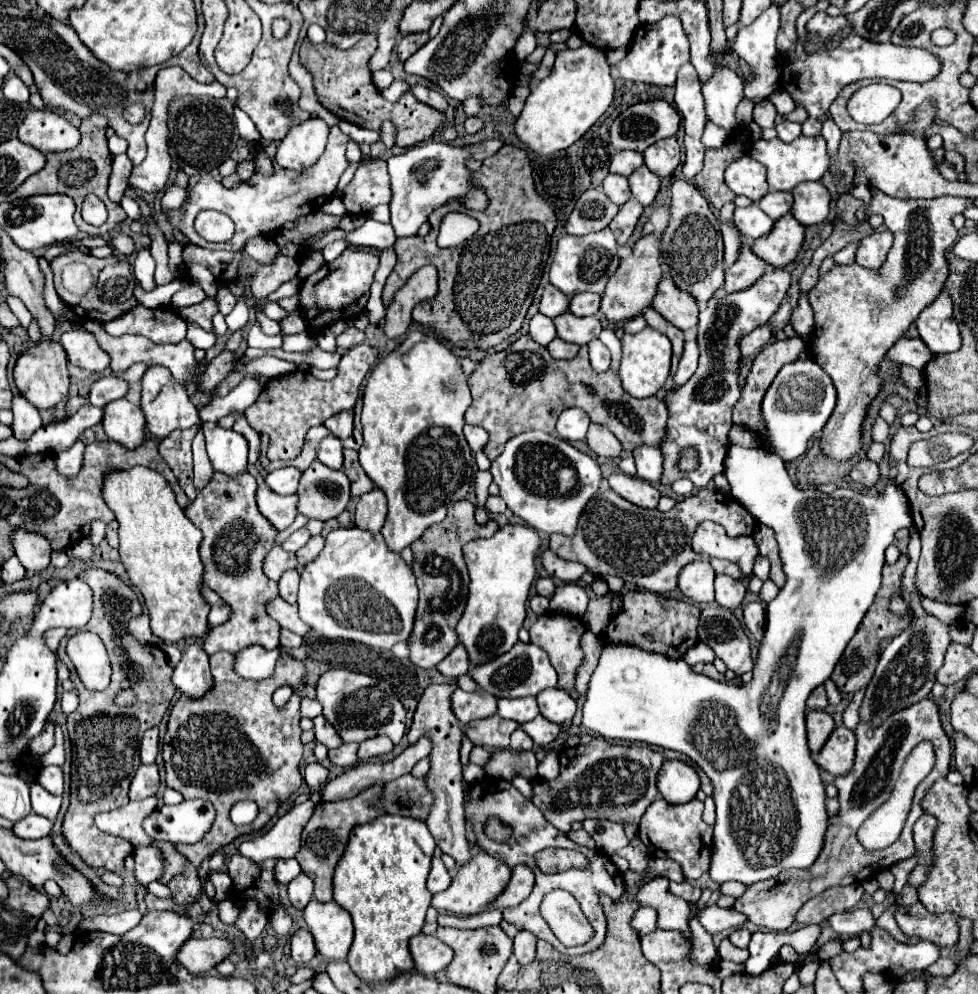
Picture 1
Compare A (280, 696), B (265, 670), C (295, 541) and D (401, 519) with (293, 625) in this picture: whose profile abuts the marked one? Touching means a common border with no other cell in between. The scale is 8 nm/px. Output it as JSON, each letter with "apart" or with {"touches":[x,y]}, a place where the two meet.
{"A":"apart","B":"apart","C":"apart","D":"apart"}

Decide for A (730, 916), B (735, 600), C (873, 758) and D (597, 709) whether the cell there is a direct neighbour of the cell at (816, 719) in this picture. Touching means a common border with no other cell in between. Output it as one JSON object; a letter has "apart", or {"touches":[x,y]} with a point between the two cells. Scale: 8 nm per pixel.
{"A":"apart","B":"apart","C":"apart","D":{"touches":[806,735]}}

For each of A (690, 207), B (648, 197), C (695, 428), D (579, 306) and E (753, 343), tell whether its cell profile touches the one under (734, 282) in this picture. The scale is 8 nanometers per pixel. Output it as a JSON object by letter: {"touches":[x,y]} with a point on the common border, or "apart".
{"A":{"touches":[724,277]},"B":"apart","C":{"touches":[746,287]},"D":"apart","E":"apart"}

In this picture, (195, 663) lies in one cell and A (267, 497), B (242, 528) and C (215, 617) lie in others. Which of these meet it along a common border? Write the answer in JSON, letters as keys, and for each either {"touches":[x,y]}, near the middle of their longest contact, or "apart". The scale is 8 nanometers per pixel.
{"A":"apart","B":{"touches":[203,647]},"C":"apart"}

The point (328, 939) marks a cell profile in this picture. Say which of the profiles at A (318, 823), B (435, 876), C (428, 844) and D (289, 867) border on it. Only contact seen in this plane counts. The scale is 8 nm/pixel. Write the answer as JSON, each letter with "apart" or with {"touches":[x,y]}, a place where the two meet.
{"A":{"touches":[322,902]},"B":"apart","C":{"touches":[352,924]},"D":"apart"}

